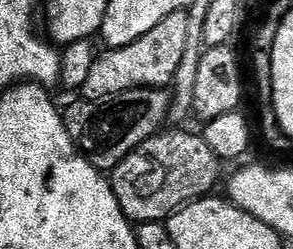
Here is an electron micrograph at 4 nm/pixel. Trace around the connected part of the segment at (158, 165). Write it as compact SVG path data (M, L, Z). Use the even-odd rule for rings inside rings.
M183 128L164 129L141 144L117 168L110 171L109 181L117 196L117 204L127 221L166 223L181 207L196 198L210 195L219 182L221 160L205 144L202 133L190 134Z

